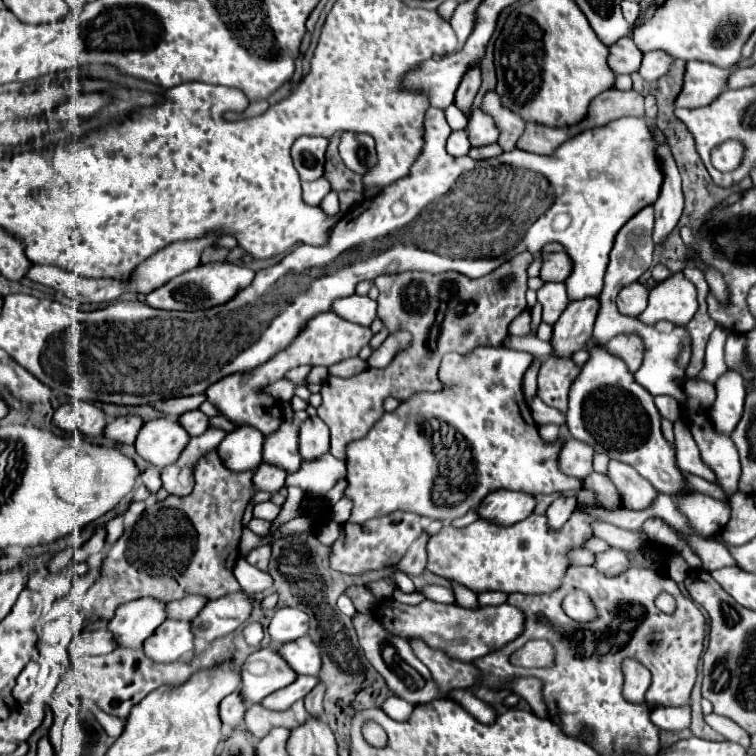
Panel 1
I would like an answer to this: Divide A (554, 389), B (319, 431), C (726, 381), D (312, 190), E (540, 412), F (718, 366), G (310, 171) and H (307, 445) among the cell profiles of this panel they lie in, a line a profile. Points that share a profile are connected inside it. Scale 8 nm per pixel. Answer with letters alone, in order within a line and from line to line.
A
B H
C
D
E
F
G

